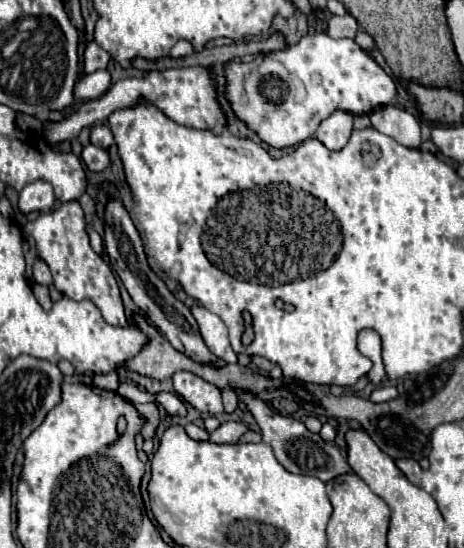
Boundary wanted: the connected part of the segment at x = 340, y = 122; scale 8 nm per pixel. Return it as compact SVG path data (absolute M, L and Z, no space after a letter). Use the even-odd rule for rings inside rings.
M337 110L331 118L323 120L317 128L317 140L323 142L329 150L345 148L353 132L353 116L349 112Z

